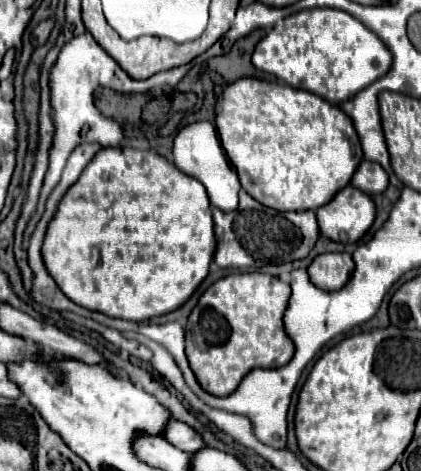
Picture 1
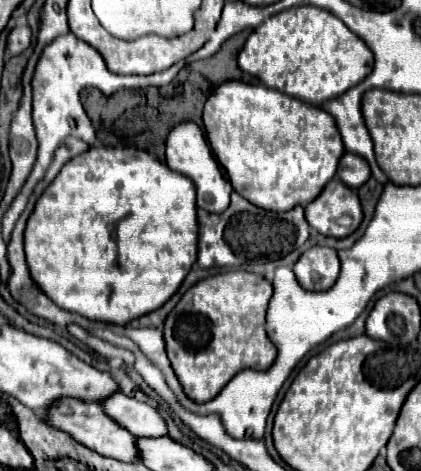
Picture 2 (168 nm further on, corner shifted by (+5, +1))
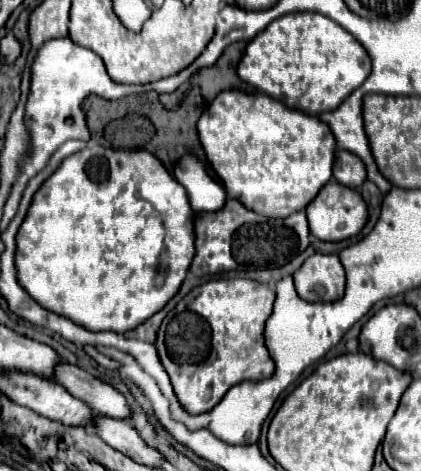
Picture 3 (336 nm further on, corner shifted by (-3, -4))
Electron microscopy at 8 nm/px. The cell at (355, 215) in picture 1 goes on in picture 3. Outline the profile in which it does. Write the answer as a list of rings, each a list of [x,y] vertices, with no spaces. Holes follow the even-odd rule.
[[[334,179],[328,185],[324,185],[324,189],[316,195],[316,199],[306,207],[306,213],[308,213],[312,235],[316,235],[322,241],[342,241],[342,239],[354,237],[362,231],[368,219],[368,209],[362,195],[352,187],[340,185]]]

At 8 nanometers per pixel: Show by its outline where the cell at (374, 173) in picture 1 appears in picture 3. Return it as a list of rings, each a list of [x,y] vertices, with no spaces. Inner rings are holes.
[[[338,149],[336,165],[334,165],[334,179],[340,181],[342,185],[358,189],[366,181],[366,167],[360,161],[360,157],[356,157],[354,153]]]

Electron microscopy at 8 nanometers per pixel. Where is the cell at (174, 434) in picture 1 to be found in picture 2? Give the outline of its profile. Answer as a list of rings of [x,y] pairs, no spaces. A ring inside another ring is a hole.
[[[118,392],[116,396],[108,396],[108,400],[104,400],[104,404],[100,406],[104,406],[104,412],[112,416],[116,424],[128,428],[134,436],[146,436],[146,438],[166,436],[164,420],[152,406],[144,402],[138,402]]]

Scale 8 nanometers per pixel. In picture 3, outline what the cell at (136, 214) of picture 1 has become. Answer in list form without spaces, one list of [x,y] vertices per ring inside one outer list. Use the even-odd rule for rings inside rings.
[[[88,145],[86,149],[66,157],[58,171],[44,181],[40,191],[34,195],[34,201],[28,209],[28,215],[16,235],[16,267],[20,271],[20,285],[28,291],[32,299],[36,299],[40,305],[44,305],[48,311],[60,313],[68,317],[70,321],[76,321],[76,325],[84,325],[86,329],[94,331],[118,331],[126,333],[146,319],[150,319],[154,313],[164,309],[164,305],[178,293],[182,281],[186,279],[186,273],[192,265],[192,257],[196,255],[194,245],[194,211],[190,207],[186,189],[166,171],[166,167],[148,151],[114,151],[100,145]]]

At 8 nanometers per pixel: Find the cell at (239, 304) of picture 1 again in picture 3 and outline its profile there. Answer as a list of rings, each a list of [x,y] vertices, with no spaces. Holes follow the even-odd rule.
[[[218,279],[208,281],[194,287],[174,311],[166,315],[158,333],[158,353],[164,361],[164,369],[168,369],[172,387],[176,389],[178,401],[192,413],[206,413],[210,411],[230,387],[252,379],[268,379],[274,373],[274,361],[264,345],[264,325],[272,315],[276,293],[268,289],[260,281],[252,279]]]

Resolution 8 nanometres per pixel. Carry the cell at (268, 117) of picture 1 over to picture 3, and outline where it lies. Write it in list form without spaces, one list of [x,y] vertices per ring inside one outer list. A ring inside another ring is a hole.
[[[236,89],[222,91],[202,113],[198,121],[198,135],[212,169],[224,183],[226,193],[244,201],[248,209],[256,209],[256,213],[268,219],[284,219],[306,209],[316,193],[332,179],[336,157],[336,137],[332,129],[318,117],[300,109],[290,109],[282,101],[264,93],[244,93]]]

